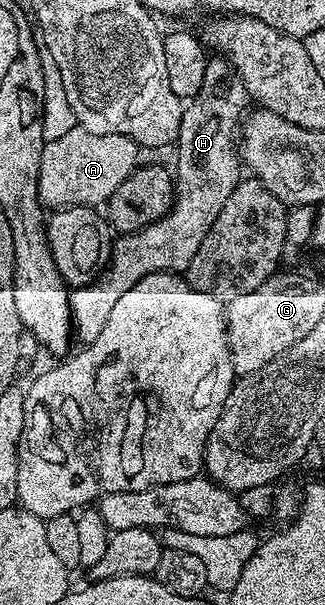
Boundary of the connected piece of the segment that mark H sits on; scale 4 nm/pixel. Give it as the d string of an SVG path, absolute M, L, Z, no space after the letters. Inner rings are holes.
M222 57L208 58L205 65L205 81L201 81L201 89L192 97L191 100L184 106L183 116L181 117L181 125L179 126L179 138L177 140L177 148L179 152L175 155L175 167L173 166L173 186L175 189L175 203L167 212L162 215L157 222L145 225L140 231L128 231L120 234L118 238L114 240L111 248L110 256L103 268L95 277L95 282L88 283L85 287L76 287L70 292L71 296L71 322L73 324L74 334L77 336L80 344L86 345L92 343L97 337L97 333L101 333L101 329L105 329L105 321L109 321L109 313L113 313L113 305L117 305L124 293L129 293L129 289L133 289L133 285L137 285L137 281L141 281L145 277L150 275L158 275L160 273L183 273L186 272L189 261L193 261L193 253L197 253L198 247L201 245L201 241L205 241L205 233L209 233L209 229L213 225L213 221L217 221L217 213L221 213L221 209L225 205L225 201L229 197L229 193L233 193L233 189L239 184L241 178L241 156L237 150L237 140L241 135L241 124L248 114L249 96L245 85L241 81L241 77L233 69L233 65L227 59Z

